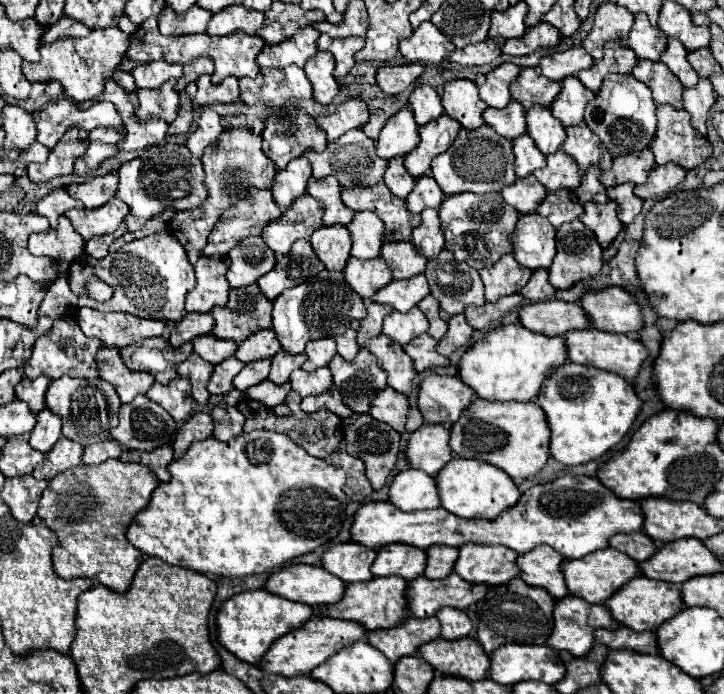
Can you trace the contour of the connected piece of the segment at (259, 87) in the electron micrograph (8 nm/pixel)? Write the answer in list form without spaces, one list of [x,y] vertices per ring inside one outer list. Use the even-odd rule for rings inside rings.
[[[288,65],[284,69],[262,69],[256,79],[240,79],[240,99],[246,105],[266,105],[280,109],[312,99],[314,89],[304,69]]]

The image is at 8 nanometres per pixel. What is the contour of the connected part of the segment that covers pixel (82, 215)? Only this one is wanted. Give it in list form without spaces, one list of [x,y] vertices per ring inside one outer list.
[[[116,197],[94,211],[86,211],[86,209],[84,211],[76,211],[76,209],[66,211],[66,217],[74,225],[74,229],[82,235],[84,241],[88,241],[92,237],[102,237],[102,235],[114,233],[126,215],[128,215],[128,205],[124,205],[124,201],[120,201]]]

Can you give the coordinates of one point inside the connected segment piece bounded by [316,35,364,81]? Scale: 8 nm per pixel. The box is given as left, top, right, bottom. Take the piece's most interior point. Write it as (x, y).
(343, 49)

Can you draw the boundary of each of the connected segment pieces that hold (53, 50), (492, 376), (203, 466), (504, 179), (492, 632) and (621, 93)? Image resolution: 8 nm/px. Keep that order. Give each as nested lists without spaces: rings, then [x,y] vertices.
[[[118,27],[110,29],[94,29],[88,37],[74,39],[58,39],[50,45],[42,45],[42,61],[40,63],[22,63],[22,71],[30,83],[42,81],[58,81],[64,85],[64,97],[74,103],[82,103],[94,99],[104,89],[104,81],[112,77],[116,65],[122,61],[128,49],[128,35],[124,35]]]
[[[504,325],[488,331],[464,353],[458,365],[458,375],[482,399],[498,403],[534,401],[536,393],[540,393],[540,381],[544,381],[556,365],[564,365],[566,359],[568,349],[564,335],[546,337],[522,325]]]
[[[250,431],[226,443],[214,437],[196,441],[182,459],[168,465],[168,471],[172,481],[154,489],[148,507],[128,527],[126,539],[144,555],[204,575],[246,577],[278,571],[292,559],[332,541],[346,521],[348,497],[342,491],[346,473],[324,459],[304,453],[282,433]]]
[[[482,125],[474,131],[462,129],[452,147],[432,161],[432,177],[446,195],[456,195],[464,191],[470,193],[502,191],[504,187],[510,187],[516,181],[512,141],[500,137],[490,125]]]
[[[512,579],[506,585],[492,587],[484,601],[478,603],[478,641],[486,653],[506,645],[506,643],[524,643],[524,645],[546,645],[554,629],[554,611],[556,601],[542,587],[530,587],[522,579]]]
[[[632,75],[606,77],[594,101],[586,105],[584,121],[600,137],[612,157],[650,149],[656,137],[656,103],[652,91]]]

